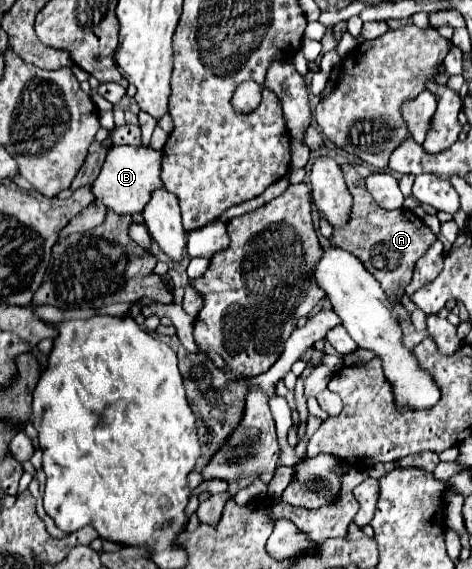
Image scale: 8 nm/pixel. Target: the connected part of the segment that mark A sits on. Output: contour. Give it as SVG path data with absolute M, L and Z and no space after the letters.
M343 165L345 171L345 183L349 187L349 193L353 195L353 209L343 227L335 227L333 235L327 239L329 245L337 245L341 249L351 251L365 269L381 283L385 295L395 305L405 293L405 287L411 281L413 267L417 259L429 249L429 245L435 241L435 233L421 223L421 219L409 211L385 211L381 209L373 197L367 193L363 185L363 177L355 173L353 165Z

